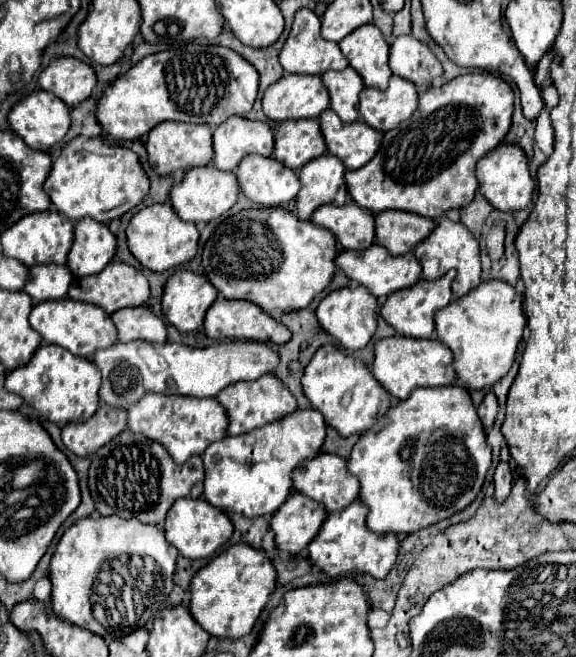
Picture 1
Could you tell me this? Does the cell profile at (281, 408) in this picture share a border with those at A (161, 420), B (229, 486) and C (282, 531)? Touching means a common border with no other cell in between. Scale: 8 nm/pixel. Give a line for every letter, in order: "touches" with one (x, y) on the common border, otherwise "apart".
A: touches (226, 414)
B: touches (262, 425)
C: apart

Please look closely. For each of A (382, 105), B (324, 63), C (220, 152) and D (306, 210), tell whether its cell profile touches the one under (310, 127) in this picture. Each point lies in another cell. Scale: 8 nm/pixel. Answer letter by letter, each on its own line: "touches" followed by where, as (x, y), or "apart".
A: apart
B: apart
C: touches (273, 141)
D: touches (310, 160)

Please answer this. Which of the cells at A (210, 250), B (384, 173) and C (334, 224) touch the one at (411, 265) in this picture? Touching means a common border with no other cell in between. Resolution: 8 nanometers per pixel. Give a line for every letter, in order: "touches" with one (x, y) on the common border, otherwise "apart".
A: touches (334, 261)
B: apart
C: touches (357, 250)

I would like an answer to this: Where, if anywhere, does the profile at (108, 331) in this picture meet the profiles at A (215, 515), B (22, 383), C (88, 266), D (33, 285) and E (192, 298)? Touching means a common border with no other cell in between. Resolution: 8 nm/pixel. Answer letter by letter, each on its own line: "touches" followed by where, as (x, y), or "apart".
A: apart
B: touches (66, 349)
C: apart
D: touches (51, 299)
E: apart

